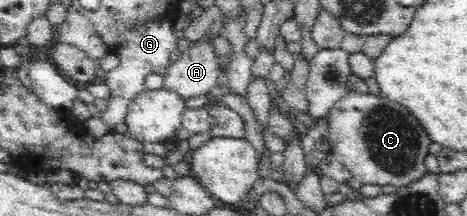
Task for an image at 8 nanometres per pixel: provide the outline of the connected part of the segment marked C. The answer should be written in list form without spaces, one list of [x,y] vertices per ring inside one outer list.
[[[347,93],[328,113],[330,152],[361,185],[414,186],[426,174],[423,160],[431,140],[419,122],[397,102],[374,94]]]

